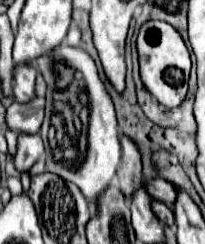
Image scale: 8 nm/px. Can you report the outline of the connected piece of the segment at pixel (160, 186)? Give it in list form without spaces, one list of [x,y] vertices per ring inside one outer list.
[[[154,177],[154,179],[144,181],[144,187],[152,199],[158,199],[158,201],[166,203],[168,207],[172,207],[172,203],[176,199],[176,189],[170,181],[166,181],[162,177]]]

